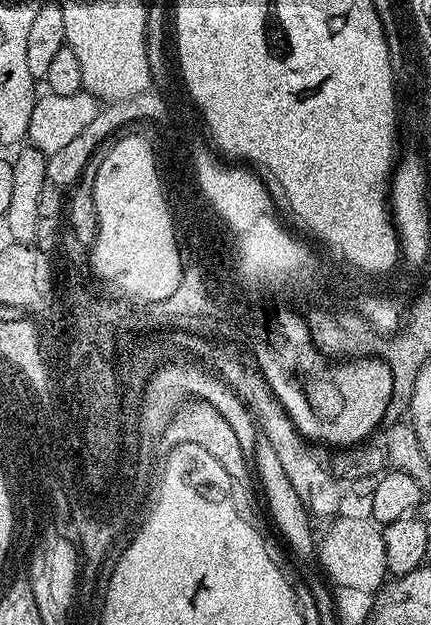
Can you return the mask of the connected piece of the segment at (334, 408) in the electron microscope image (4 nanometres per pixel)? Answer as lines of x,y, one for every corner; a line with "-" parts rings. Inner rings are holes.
380,357
365,358
365,363
349,359
337,363
337,373
333,373
333,377
337,377
337,381
333,381
337,397
313,397
313,401
321,405
321,417
325,417
325,421
321,421
321,437
329,437
329,447
348,447
368,442
372,438
369,436
377,428
382,428
387,407
391,403
391,367
387,367

